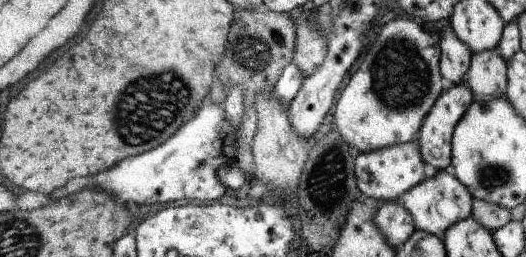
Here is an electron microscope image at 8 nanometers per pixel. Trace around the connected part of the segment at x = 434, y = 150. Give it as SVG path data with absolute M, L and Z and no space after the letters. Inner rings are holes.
M463 83L446 89L446 97L438 101L438 109L430 113L426 129L417 137L425 163L440 169L450 169L452 164L452 141L458 123L473 103L473 90Z

